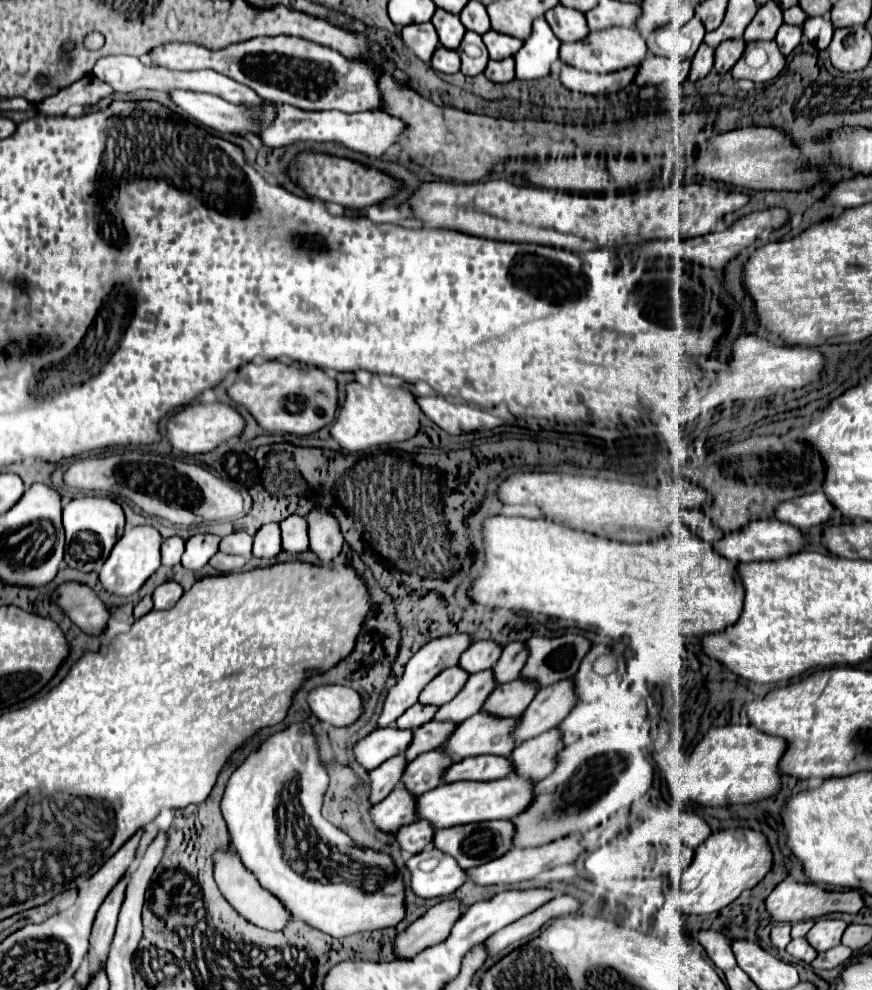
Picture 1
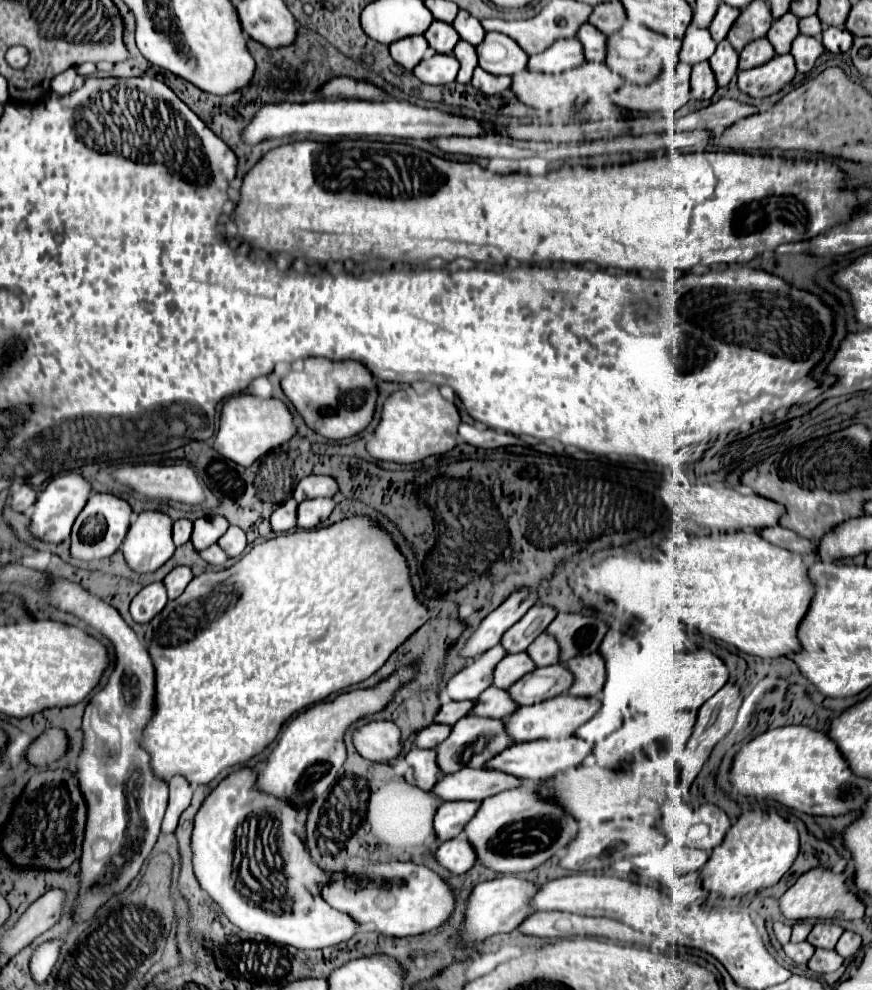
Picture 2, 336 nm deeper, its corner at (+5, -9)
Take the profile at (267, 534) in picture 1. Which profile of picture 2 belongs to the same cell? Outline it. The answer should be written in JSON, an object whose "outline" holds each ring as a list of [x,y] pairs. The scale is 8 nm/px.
{"outline":[[[293,498],[285,500],[273,514],[271,514],[273,532],[289,532],[297,528],[297,502]]]}

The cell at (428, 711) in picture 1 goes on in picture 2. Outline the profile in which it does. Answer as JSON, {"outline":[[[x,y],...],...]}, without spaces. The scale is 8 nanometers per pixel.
{"outline":[[[465,700],[465,702],[447,702],[441,706],[439,714],[435,716],[435,722],[439,724],[449,724],[453,726],[457,720],[465,718],[471,708],[475,708],[475,700]]]}

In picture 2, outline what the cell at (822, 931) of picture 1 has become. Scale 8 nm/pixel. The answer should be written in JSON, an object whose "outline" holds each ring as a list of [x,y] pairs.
{"outline":[[[817,922],[813,926],[813,930],[807,936],[807,942],[811,942],[815,948],[835,948],[839,936],[843,934],[843,928],[839,924],[831,924],[831,922]]]}

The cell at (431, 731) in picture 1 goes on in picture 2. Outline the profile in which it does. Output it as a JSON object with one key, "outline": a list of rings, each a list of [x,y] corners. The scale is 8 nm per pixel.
{"outline":[[[491,686],[477,698],[477,706],[473,708],[471,716],[489,716],[489,718],[507,720],[507,716],[511,716],[515,708],[519,708],[519,704],[515,704],[515,700],[507,696],[507,690],[499,690]]]}

